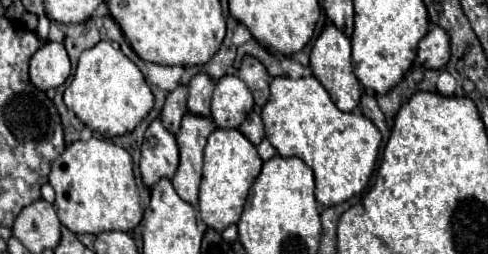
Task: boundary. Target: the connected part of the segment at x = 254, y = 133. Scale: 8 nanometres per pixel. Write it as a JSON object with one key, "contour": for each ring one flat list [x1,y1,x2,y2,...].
{"contour":[[251,111,251,113,247,115,247,119,243,121,243,125,239,127,239,131,241,131,253,145,259,145,261,139,265,137,265,131,263,131,263,123,261,123,259,113]]}

